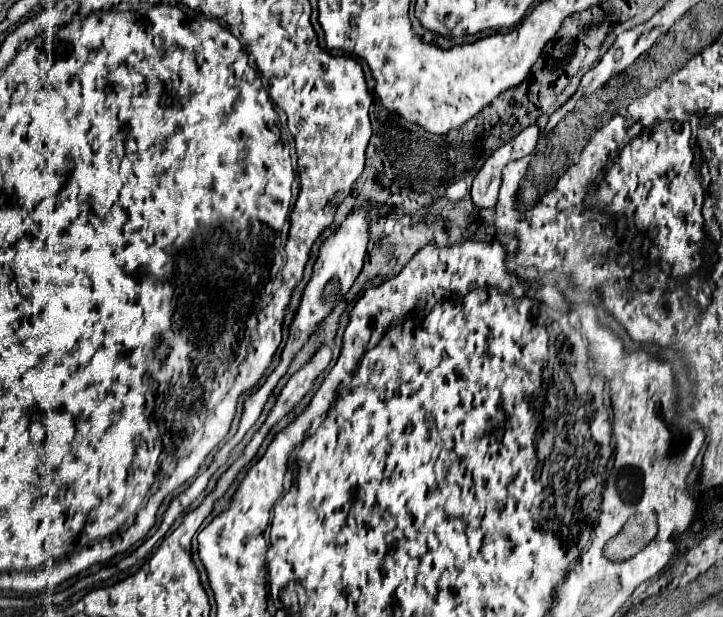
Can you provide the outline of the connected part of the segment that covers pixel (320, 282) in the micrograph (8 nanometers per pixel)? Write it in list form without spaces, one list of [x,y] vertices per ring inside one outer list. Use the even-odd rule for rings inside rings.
[[[364,201],[360,207],[354,207],[354,209],[346,215],[346,219],[322,241],[318,259],[314,261],[314,267],[312,267],[312,277],[310,277],[310,281],[308,281],[306,287],[304,287],[304,293],[302,293],[298,311],[296,311],[294,321],[292,321],[292,325],[290,325],[288,343],[286,343],[286,347],[284,347],[284,351],[282,351],[282,355],[280,355],[278,365],[276,365],[274,371],[268,375],[268,379],[264,381],[264,385],[258,387],[256,391],[252,391],[252,393],[248,393],[248,395],[244,397],[244,413],[242,413],[242,419],[240,419],[238,433],[236,433],[232,439],[228,439],[228,441],[224,443],[224,447],[216,453],[216,457],[214,457],[214,461],[210,463],[210,467],[208,467],[204,473],[200,473],[200,475],[194,479],[194,483],[192,483],[186,491],[182,491],[178,497],[174,497],[174,499],[170,501],[170,505],[168,505],[168,509],[166,509],[166,513],[164,513],[164,517],[162,517],[162,523],[160,523],[156,535],[152,535],[150,541],[142,543],[130,557],[126,557],[126,559],[120,563],[120,567],[130,567],[130,565],[134,565],[138,559],[142,559],[142,557],[148,555],[148,551],[152,549],[152,545],[162,537],[162,529],[168,529],[168,527],[174,523],[174,519],[176,519],[188,505],[192,505],[192,503],[198,499],[198,495],[206,489],[208,479],[212,477],[212,473],[214,473],[218,467],[222,467],[222,465],[226,463],[230,449],[232,449],[232,447],[244,437],[244,433],[256,423],[256,419],[258,419],[258,415],[260,415],[260,411],[262,411],[262,407],[264,407],[268,395],[270,395],[272,389],[276,387],[278,379],[286,373],[286,369],[288,369],[292,357],[296,355],[296,351],[300,351],[300,347],[302,347],[302,345],[306,343],[306,339],[316,331],[316,327],[320,325],[320,321],[334,309],[334,305],[338,303],[338,299],[344,297],[344,293],[352,287],[354,279],[358,277],[358,273],[360,273],[360,269],[362,269],[362,265],[364,265],[366,245],[368,245],[368,239],[370,239],[370,213],[372,213],[372,211],[374,211],[374,205],[372,205],[370,201]]]

